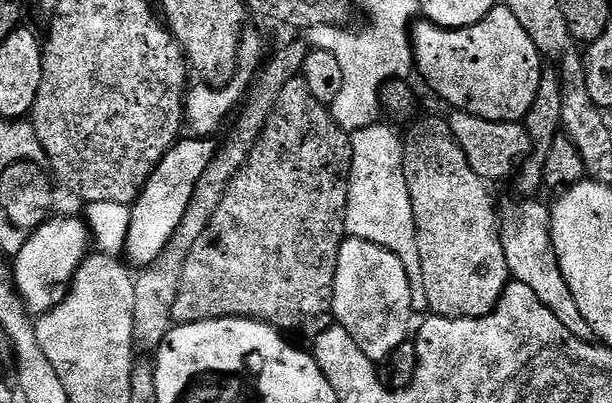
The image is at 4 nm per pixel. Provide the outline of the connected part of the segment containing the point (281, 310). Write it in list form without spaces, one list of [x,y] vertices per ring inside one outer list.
[[[301,77],[289,81],[281,95],[277,98],[276,107],[265,125],[252,155],[245,161],[245,165],[232,179],[225,197],[221,197],[221,205],[217,205],[217,213],[209,221],[205,233],[197,237],[197,245],[189,253],[185,261],[185,269],[181,273],[181,281],[177,289],[177,301],[173,301],[172,324],[200,323],[214,319],[256,319],[259,323],[268,323],[280,333],[300,331],[303,335],[314,337],[333,325],[333,293],[335,292],[335,278],[337,277],[337,257],[347,235],[345,213],[347,212],[347,198],[351,184],[351,135],[340,129],[337,121],[332,117],[328,104],[317,101],[313,93],[305,85]]]

